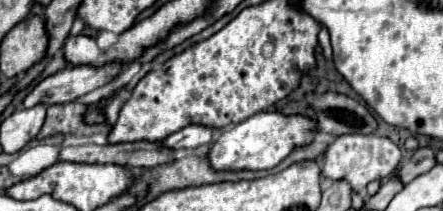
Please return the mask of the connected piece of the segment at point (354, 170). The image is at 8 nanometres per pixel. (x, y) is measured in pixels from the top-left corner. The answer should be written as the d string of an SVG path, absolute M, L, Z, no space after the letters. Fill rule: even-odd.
M341 135L325 151L321 161L321 173L327 179L345 179L355 191L363 191L371 181L383 181L397 171L401 161L399 147L381 135Z

